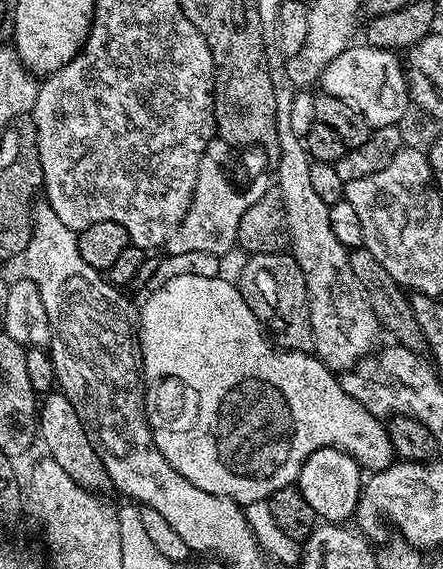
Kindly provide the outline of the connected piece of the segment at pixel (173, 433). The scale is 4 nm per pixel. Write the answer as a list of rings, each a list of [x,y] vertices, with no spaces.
[[[176,276],[176,280],[168,280],[164,285],[151,289],[149,292],[151,294],[147,296],[146,303],[143,304],[142,310],[140,306],[140,313],[136,318],[136,334],[140,339],[140,357],[142,359],[142,381],[146,384],[146,419],[150,425],[150,431],[154,437],[156,448],[162,453],[164,460],[168,460],[168,464],[172,464],[172,468],[176,468],[176,472],[180,472],[180,476],[184,476],[184,480],[196,484],[196,488],[204,488],[204,492],[212,492],[212,496],[224,496],[225,498],[230,498],[233,502],[247,504],[249,502],[267,501],[276,492],[280,492],[280,488],[295,485],[298,480],[300,468],[304,464],[304,460],[308,460],[308,456],[312,456],[312,452],[316,452],[325,446],[331,446],[337,450],[346,451],[347,454],[350,454],[357,460],[359,466],[365,468],[367,471],[386,472],[391,469],[396,455],[394,453],[394,445],[390,442],[390,431],[384,425],[383,419],[378,418],[375,414],[369,414],[355,398],[348,396],[348,392],[344,392],[339,375],[335,373],[335,371],[330,370],[319,357],[315,356],[313,353],[301,354],[295,350],[276,348],[273,341],[271,341],[267,335],[265,338],[265,336],[262,335],[262,329],[264,330],[263,323],[260,321],[258,315],[255,314],[253,308],[251,308],[251,306],[244,300],[244,296],[238,291],[237,285],[235,285],[231,279],[229,282],[229,280],[226,279],[226,276],[219,276],[216,278],[213,278],[212,276]]]

